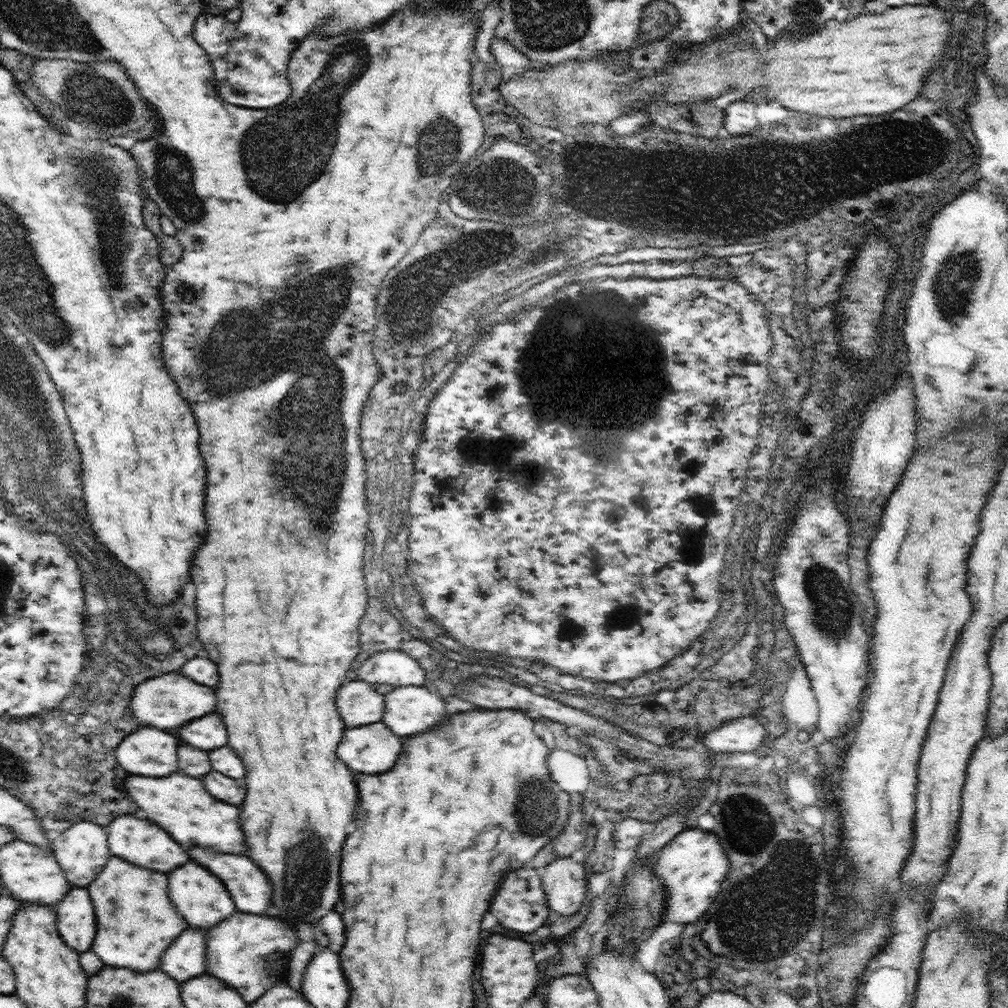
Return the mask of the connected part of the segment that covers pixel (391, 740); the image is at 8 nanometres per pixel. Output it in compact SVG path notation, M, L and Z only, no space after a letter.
M378 721L358 728L346 727L336 754L354 772L380 774L396 764L400 750L400 737Z

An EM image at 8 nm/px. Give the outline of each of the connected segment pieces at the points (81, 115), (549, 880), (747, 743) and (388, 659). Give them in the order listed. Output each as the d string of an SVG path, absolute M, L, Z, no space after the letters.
M39 59L33 63L31 75L38 90L50 102L58 105L65 114L85 127L100 133L105 132L106 136L133 136L137 141L152 139L159 133L159 116L151 108L150 103L147 104L145 98L134 86L133 80L124 66L119 62L111 60L76 62L70 59Z
M560 857L540 871L543 889L553 916L574 916L586 898L586 862Z
M742 716L736 718L710 730L708 733L702 735L702 744L706 745L713 752L754 752L761 748L761 745L765 743L766 728L762 723L759 723L753 716Z
M385 649L367 658L360 669L358 679L370 683L388 683L390 686L425 685L425 670L411 654Z

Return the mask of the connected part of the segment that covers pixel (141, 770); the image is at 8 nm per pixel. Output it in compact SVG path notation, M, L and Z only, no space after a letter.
M138 728L116 748L116 758L130 774L168 776L178 770L176 750L178 740L172 734L154 728Z

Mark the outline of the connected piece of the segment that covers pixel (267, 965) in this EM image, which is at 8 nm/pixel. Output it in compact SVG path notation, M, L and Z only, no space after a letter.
M238 912L209 928L206 942L206 972L235 988L250 1005L274 985L285 982L296 934L278 918Z

